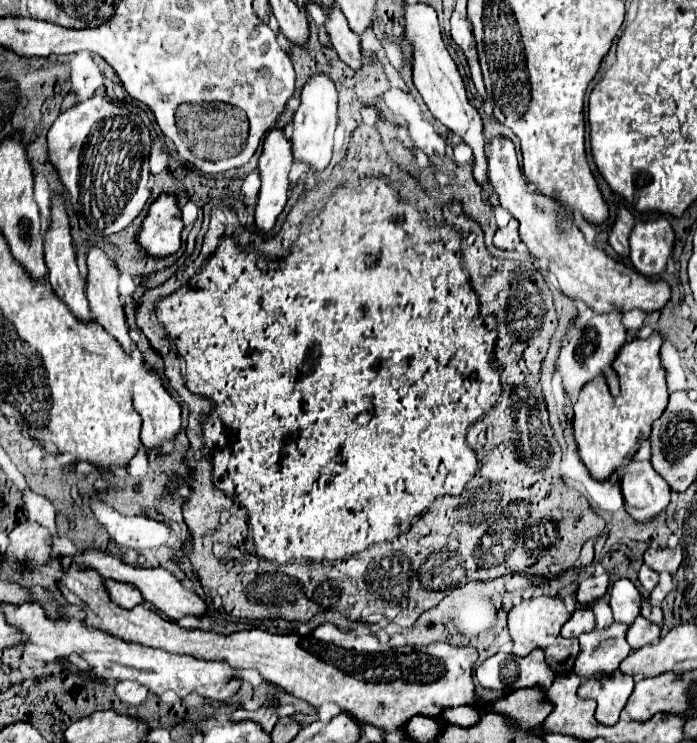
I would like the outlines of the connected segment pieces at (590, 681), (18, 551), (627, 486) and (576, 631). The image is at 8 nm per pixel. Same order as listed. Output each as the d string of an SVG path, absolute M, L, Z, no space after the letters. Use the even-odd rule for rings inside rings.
M615 670L611 674L595 674L583 680L579 686L579 696L595 698L597 700L595 718L605 726L613 726L617 724L619 714L633 692L633 686L635 684L631 676L623 674L621 670Z
M21 522L9 534L5 556L9 560L15 560L17 564L23 564L23 560L31 560L33 564L43 566L47 560L51 560L51 548L53 534L49 532L49 528L37 522Z
M631 460L621 468L621 492L629 516L647 522L667 508L671 490L667 482L653 470L649 460Z
M577 608L573 612L573 616L563 624L563 630L561 634L565 638L577 638L581 636L583 632L591 632L595 630L595 616L593 616L593 610L591 608Z

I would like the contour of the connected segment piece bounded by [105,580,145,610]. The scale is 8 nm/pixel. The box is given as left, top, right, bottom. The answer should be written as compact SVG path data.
M107 580L107 590L111 592L111 600L123 608L135 608L137 604L143 604L143 596L141 592L133 586L133 584L125 584L125 582L115 582L115 580Z

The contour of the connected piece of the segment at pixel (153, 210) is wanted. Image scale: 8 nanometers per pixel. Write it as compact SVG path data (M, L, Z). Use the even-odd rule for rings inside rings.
M163 192L149 208L139 232L139 244L155 258L171 256L181 246L183 218L175 194Z

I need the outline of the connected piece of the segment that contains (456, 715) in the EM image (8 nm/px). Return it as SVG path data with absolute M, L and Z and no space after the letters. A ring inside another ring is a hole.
M451 708L451 712L447 712L447 720L459 726L475 724L477 718L479 718L479 712L475 712L475 708Z

